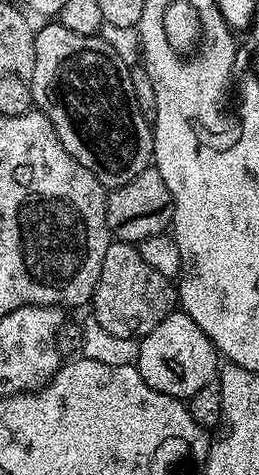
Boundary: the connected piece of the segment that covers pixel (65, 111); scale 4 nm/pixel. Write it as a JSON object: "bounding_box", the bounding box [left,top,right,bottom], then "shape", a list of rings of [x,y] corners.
{"bounding_box":[30,20,153,188],"shape":[[[48,20],[44,27],[35,31],[34,40],[34,72],[30,75],[32,101],[35,109],[45,114],[54,124],[54,132],[58,132],[58,140],[62,140],[62,148],[89,170],[105,188],[115,188],[126,184],[126,180],[134,180],[138,172],[153,165],[152,126],[149,119],[142,116],[138,104],[134,100],[134,84],[132,71],[106,44],[106,40],[97,35],[78,36],[78,32],[70,32],[58,20]]]}

